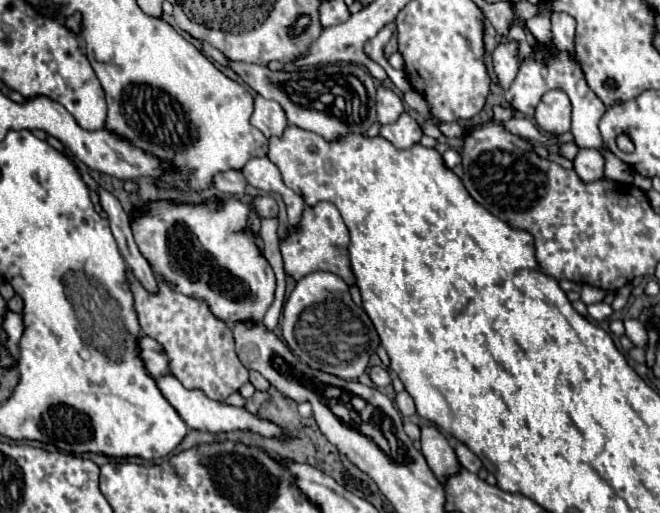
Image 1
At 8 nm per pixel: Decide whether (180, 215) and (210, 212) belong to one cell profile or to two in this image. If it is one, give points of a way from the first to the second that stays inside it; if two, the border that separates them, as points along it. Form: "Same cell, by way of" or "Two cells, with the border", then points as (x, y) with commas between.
Same cell, by way of (195, 219)

